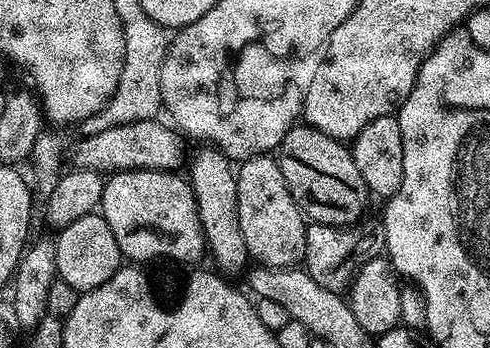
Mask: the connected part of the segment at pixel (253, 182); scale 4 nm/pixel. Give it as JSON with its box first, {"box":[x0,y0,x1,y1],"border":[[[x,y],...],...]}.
{"box":[236,154,307,267],"border":[[[272,154],[256,155],[244,160],[236,168],[237,196],[239,197],[239,230],[243,232],[243,241],[247,241],[250,260],[262,267],[295,267],[305,258],[305,229],[307,220],[301,214],[301,207],[291,197],[287,181],[283,181],[283,169]]]}

